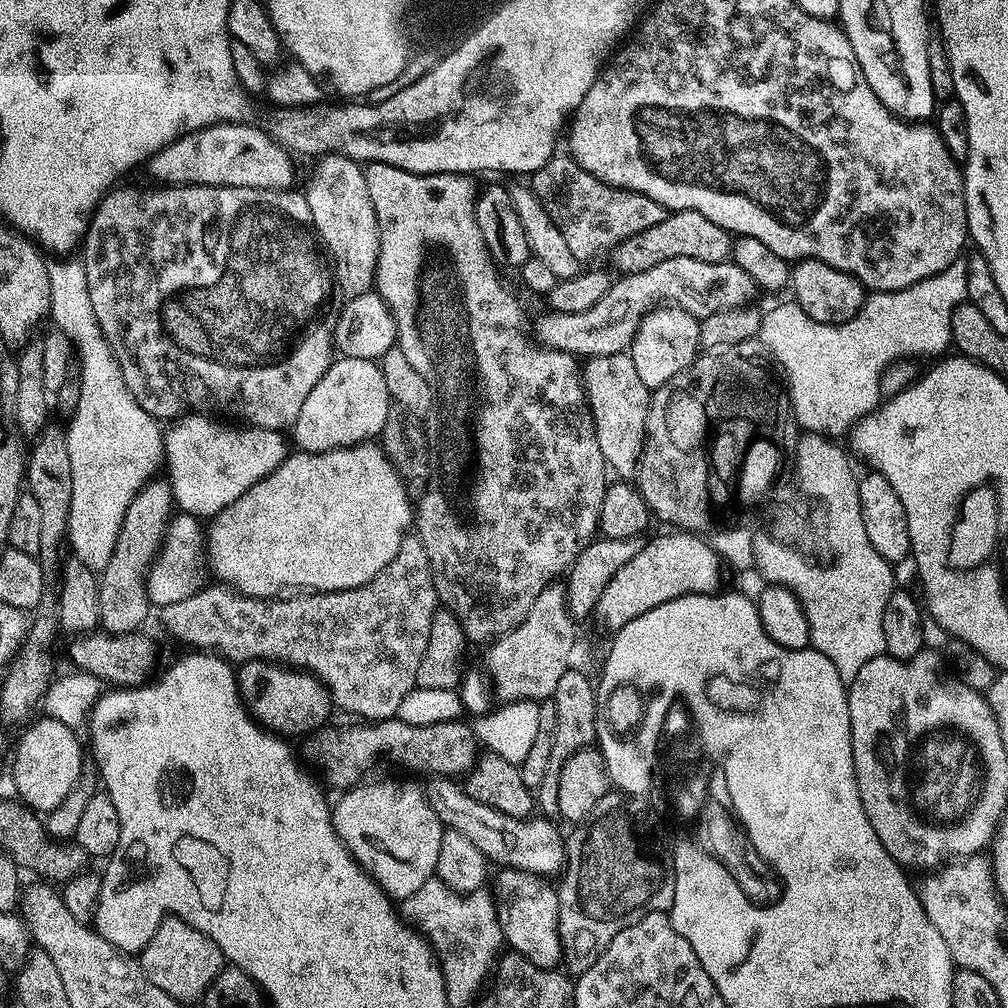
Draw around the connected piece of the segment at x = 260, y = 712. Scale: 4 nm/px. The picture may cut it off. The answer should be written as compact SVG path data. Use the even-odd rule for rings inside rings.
M245 660L236 672L240 698L261 728L281 737L315 733L329 723L334 713L332 695L311 672L293 670L266 660Z

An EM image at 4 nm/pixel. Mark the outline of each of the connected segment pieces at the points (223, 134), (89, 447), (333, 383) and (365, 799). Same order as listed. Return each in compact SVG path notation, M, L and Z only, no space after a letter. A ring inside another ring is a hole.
M241 122L238 124L211 124L208 128L199 128L197 132L189 132L180 137L180 139L175 140L172 144L168 144L159 154L153 156L151 160L148 161L146 168L147 171L150 170L154 175L157 176L157 181L164 183L168 186L175 186L177 184L213 184L214 186L222 186L223 188L265 188L266 190L288 190L293 187L292 184L296 180L296 168L292 165L292 160L294 161L293 153L289 152L288 149L281 146L277 140L272 139L268 135L267 131L263 127L261 128L251 128L251 123Z
M49 263L50 320L59 331L70 338L78 357L78 373L81 380L76 412L67 425L70 450L70 522L68 539L71 555L93 570L99 570L110 562L110 554L116 545L126 510L141 488L161 471L164 458L164 438L161 425L146 414L142 406L130 394L114 358L114 350L106 342L94 318L94 305L90 303L90 286L86 282L83 263Z
M341 355L333 359L332 364L318 378L318 386L310 390L306 403L302 405L298 418L291 426L290 436L295 447L301 452L332 452L335 448L353 448L356 444L375 441L380 431L386 426L390 415L390 397L386 390L386 378L382 378L382 370L376 360L354 358Z
M380 780L377 784L365 782L349 788L335 805L331 805L332 825L338 838L344 843L348 852L360 867L372 877L372 881L393 901L403 902L419 890L427 880L436 876L438 850L446 831L440 823L438 814L430 810L428 799L419 787L412 784L395 784L392 780Z

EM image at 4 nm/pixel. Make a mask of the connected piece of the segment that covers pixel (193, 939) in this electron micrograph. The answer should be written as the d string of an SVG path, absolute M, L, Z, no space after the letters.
M167 915L164 921L154 930L154 938L139 953L138 963L143 968L146 978L158 986L158 990L166 990L170 998L177 1002L184 1000L199 1001L204 991L214 982L221 968L225 967L226 961L222 950L202 930L194 930L185 920L176 916Z

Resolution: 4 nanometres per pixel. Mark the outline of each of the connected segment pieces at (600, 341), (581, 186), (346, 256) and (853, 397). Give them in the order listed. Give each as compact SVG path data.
M666 258L666 262L650 266L650 270L629 272L613 279L602 299L594 302L590 310L582 310L582 314L545 311L545 316L536 320L535 339L543 347L569 352L577 358L628 352L638 326L658 301L671 302L675 307L685 308L690 315L703 318L727 308L751 305L756 294L757 284L737 264L711 264L698 262L698 258Z
M553 155L537 172L531 173L530 187L554 226L562 230L562 238L566 238L566 246L570 246L574 258L588 262L591 256L606 252L626 238L650 230L650 226L658 226L658 222L664 220L666 209L654 202L654 198L610 186L582 170L571 155L560 155Z
M322 156L315 164L306 195L316 233L332 258L342 290L349 297L362 295L373 287L380 257L380 227L366 190L364 168L345 156Z
M961 258L946 266L946 270L922 282L914 282L914 286L906 286L897 292L872 292L865 299L858 314L845 324L814 322L814 318L810 318L806 310L802 310L802 306L795 302L776 304L769 312L765 311L760 317L758 339L768 347L773 361L779 365L786 377L790 412L791 415L796 415L801 429L829 438L840 438L843 432L844 435L851 433L863 416L880 407L880 376L887 366L901 358L917 358L920 354L930 356L934 352L947 353L952 344L950 318L957 306L968 299L967 269L967 259Z

